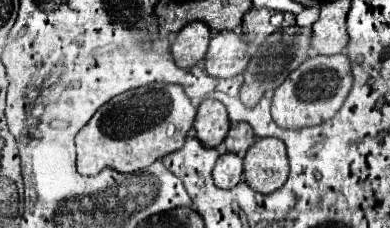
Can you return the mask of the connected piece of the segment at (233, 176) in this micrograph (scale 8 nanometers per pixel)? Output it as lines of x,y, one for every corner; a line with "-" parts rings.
232,152
222,154
214,166
212,176
218,188
234,188
242,180
242,158

